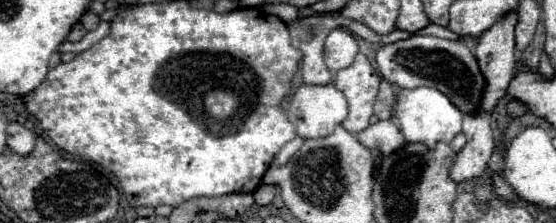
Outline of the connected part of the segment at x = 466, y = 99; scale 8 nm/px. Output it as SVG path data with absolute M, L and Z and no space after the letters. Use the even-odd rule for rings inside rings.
M411 35L409 39L381 47L377 51L377 67L389 83L401 89L433 87L443 95L449 95L449 101L457 103L457 107L461 107L461 111L467 115L477 111L477 103L481 103L485 89L485 77L477 67L477 59L473 59L473 51L461 41L431 35Z

